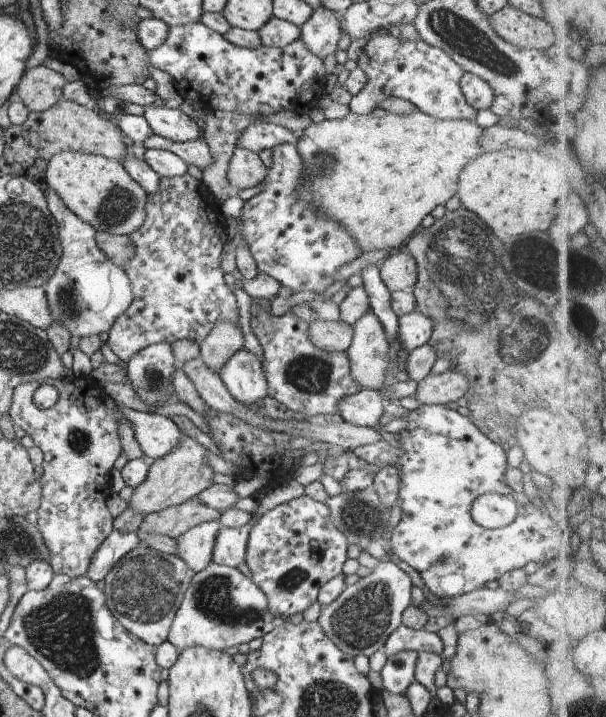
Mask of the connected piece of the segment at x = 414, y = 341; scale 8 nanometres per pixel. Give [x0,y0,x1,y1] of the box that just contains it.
[398,312,434,350]

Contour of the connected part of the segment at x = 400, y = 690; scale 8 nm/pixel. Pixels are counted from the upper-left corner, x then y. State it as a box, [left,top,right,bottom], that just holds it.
[380,651,418,695]

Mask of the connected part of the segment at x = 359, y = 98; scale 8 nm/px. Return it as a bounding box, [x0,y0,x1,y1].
[349,31,477,119]

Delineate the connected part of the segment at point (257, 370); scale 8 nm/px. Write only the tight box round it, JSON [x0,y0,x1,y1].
[221,348,268,411]

